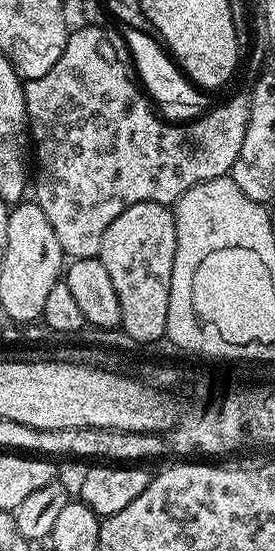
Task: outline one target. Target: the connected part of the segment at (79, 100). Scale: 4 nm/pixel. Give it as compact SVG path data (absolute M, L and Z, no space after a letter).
M84 24L80 28L76 33L74 30L68 36L65 51L61 51L61 59L57 59L57 63L53 63L53 67L49 67L49 71L45 71L45 75L41 75L41 79L27 81L23 86L27 104L29 137L33 142L33 161L37 166L33 173L33 200L36 205L41 207L41 211L45 211L45 219L49 219L49 224L53 226L53 231L57 235L57 243L61 243L64 254L71 259L98 257L101 251L101 235L105 235L105 227L109 227L109 223L113 223L113 219L117 219L117 215L121 215L121 211L133 207L133 203L152 201L158 205L170 206L179 200L181 194L189 191L189 187L209 179L228 176L233 163L237 163L237 155L241 155L241 143L245 143L245 127L249 123L249 111L251 110L250 100L243 96L235 97L232 101L225 102L224 105L217 107L215 105L210 111L204 112L186 123L172 123L164 120L153 108L147 93L144 92L143 86L136 78L135 68L132 65L126 43L123 41L122 32L118 28L111 29L107 25L89 26Z

